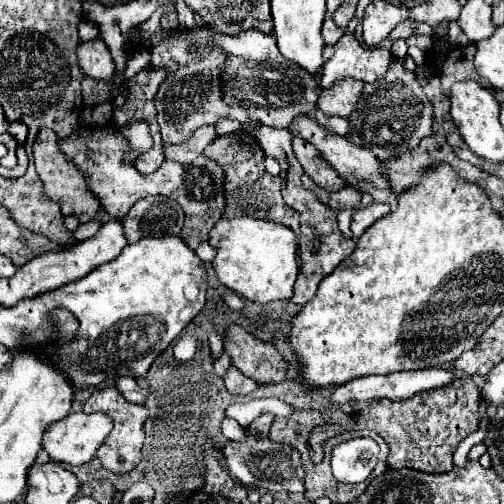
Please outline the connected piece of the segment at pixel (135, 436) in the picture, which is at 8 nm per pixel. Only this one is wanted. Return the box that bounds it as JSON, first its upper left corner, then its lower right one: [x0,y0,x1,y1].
[83,387,147,475]

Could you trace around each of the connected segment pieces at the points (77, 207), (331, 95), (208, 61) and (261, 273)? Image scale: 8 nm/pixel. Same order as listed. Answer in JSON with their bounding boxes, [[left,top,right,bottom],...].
[[33,129,99,223],[317,79,363,117],[151,37,259,145],[209,217,299,305]]

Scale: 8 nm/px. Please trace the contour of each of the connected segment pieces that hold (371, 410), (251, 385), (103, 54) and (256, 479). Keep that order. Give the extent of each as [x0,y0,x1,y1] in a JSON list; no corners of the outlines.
[[349,377,479,473],[225,367,259,395],[77,39,115,81],[223,431,305,493]]

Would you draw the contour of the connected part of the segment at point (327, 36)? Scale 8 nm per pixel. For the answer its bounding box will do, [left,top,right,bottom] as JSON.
[323,17,343,45]

